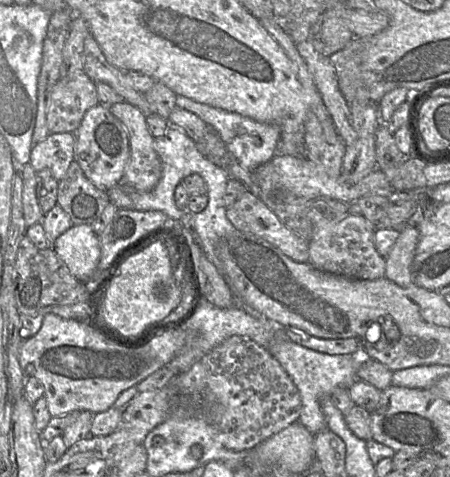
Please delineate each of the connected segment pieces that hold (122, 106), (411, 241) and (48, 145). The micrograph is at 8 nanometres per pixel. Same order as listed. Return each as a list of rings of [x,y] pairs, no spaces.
[[[127,102],[108,106],[109,111],[123,124],[127,131],[130,156],[123,181],[131,189],[149,192],[158,183],[162,173],[161,160],[153,148],[154,138],[146,124],[146,117]]]
[[[405,224],[386,259],[385,277],[400,287],[413,284],[411,266],[419,241],[419,231],[412,224]]]
[[[49,133],[44,140],[32,146],[30,164],[36,172],[48,169],[59,181],[65,176],[71,162],[75,160],[74,150],[74,133]]]

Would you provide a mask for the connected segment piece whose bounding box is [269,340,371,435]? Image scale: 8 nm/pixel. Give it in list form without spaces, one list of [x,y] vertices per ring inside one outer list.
[[[291,340],[276,341],[269,351],[298,388],[302,402],[298,421],[313,435],[327,428],[321,408],[322,400],[325,397],[330,397],[335,388],[348,389],[352,386],[355,381],[359,380],[357,371],[361,364],[371,359],[362,348],[351,354],[330,355],[311,350]]]

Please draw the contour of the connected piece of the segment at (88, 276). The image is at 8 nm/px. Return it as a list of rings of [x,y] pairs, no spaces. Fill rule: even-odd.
[[[72,225],[53,244],[53,250],[80,282],[90,281],[95,274],[101,248],[99,236],[91,225]]]

